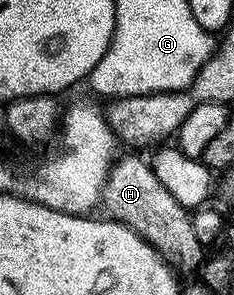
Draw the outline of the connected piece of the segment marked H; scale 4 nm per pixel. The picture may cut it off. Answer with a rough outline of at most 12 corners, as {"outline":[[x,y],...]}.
{"outline":[[117,158],[102,191],[112,219],[180,273],[206,261],[191,214],[149,162]]}

